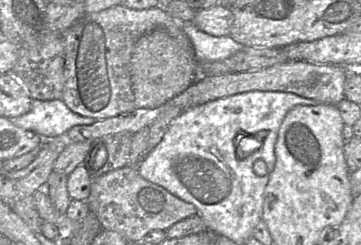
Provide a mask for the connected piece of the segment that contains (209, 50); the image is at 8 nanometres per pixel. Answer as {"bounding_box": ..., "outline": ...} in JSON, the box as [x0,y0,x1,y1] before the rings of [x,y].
{"bounding_box":[182,23,244,63],"outline":[[[184,23],[182,30],[193,46],[198,63],[227,59],[244,47],[230,35],[212,36],[201,31],[193,23]]]}

